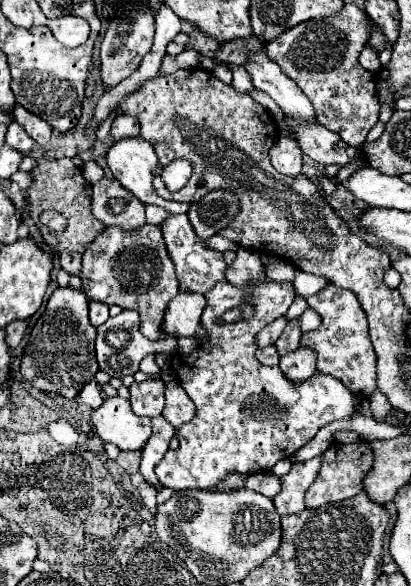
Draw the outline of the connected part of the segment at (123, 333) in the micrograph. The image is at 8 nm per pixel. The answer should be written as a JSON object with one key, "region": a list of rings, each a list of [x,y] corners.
{"region":[[[122,311],[116,317],[110,317],[106,323],[98,327],[98,337],[96,337],[96,359],[100,365],[100,371],[106,371],[110,377],[126,377],[134,375],[138,371],[140,361],[148,353],[164,353],[170,357],[178,349],[178,339],[158,339],[150,341],[140,333],[140,323],[136,311]]]}

